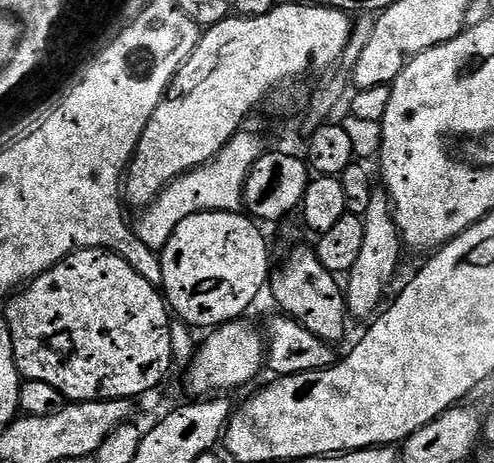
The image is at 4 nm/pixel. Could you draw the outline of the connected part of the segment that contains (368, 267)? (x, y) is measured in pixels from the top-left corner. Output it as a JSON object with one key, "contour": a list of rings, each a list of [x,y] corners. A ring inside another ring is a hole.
{"contour":[[[375,191],[372,201],[369,202],[369,210],[365,210],[361,219],[365,226],[365,238],[361,245],[361,255],[357,257],[357,262],[353,262],[351,271],[346,273],[345,295],[348,313],[354,319],[356,316],[357,319],[367,322],[384,307],[388,299],[387,287],[395,280],[395,271],[399,268],[399,255],[405,252],[405,245],[399,238],[399,227],[395,225],[391,197],[386,191]]]}

